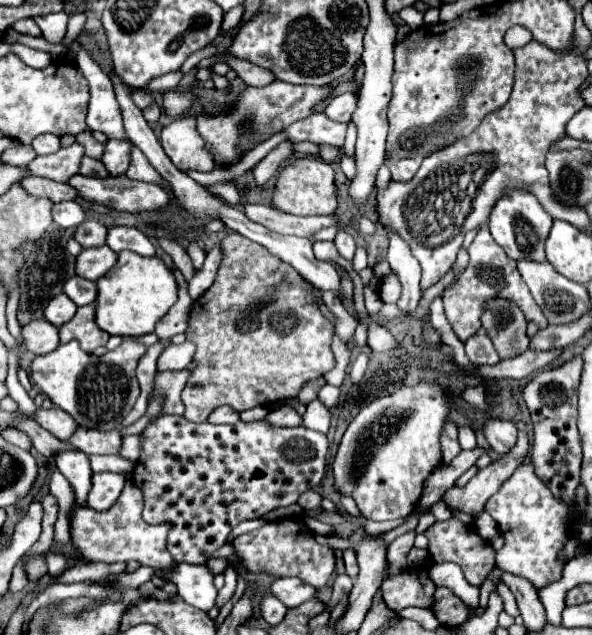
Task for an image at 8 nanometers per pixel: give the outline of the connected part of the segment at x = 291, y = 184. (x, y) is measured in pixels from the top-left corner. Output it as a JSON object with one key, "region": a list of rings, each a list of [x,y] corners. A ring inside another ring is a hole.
{"region":[[[300,157],[284,167],[274,183],[272,207],[290,215],[330,215],[336,209],[336,195],[334,195],[334,169],[312,157]]]}

